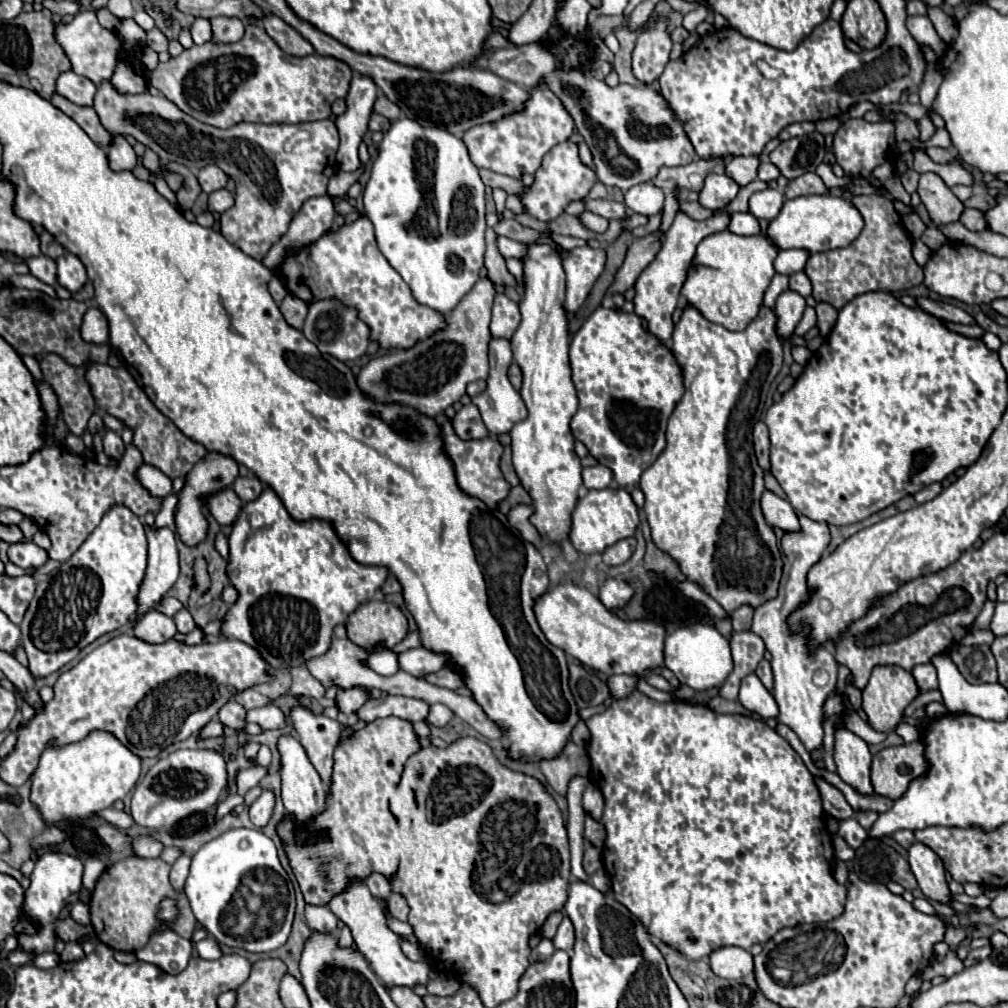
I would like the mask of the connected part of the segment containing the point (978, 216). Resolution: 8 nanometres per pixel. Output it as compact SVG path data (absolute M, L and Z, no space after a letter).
M966 207L966 209L962 211L960 223L962 223L966 229L970 229L970 231L982 231L982 229L986 229L986 221L984 221L984 217L982 217L982 211L970 209L970 207Z

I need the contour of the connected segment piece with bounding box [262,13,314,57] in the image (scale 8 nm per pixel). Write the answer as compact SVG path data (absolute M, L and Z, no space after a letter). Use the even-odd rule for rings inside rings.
M268 13L262 19L262 25L266 29L266 33L274 39L274 43L288 55L294 57L306 57L314 53L314 47L288 23L284 23L280 17Z

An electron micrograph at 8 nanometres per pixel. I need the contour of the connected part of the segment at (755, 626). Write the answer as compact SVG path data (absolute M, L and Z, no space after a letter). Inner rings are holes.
M800 515L800 525L802 531L798 533L786 533L782 539L782 549L788 557L784 563L784 579L780 581L780 595L764 607L758 607L754 611L754 621L752 621L752 631L764 641L766 649L772 653L772 671L774 671L774 699L780 707L778 721L788 725L804 743L808 751L822 749L822 737L824 737L824 701L828 695L834 693L836 689L836 679L838 679L838 663L834 659L834 653L828 649L810 649L808 647L808 631L792 633L788 629L788 615L808 599L808 585L806 585L806 573L808 569L820 561L824 549L830 543L830 531L826 523L812 521L804 515Z

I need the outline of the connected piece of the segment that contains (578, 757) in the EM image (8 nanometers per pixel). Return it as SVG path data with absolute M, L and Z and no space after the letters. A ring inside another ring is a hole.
M570 743L564 749L564 755L558 755L556 759L550 759L550 761L540 761L538 765L548 779L548 785L562 797L566 797L568 783L574 777L578 777L578 775L588 777L588 773L590 773L588 751L574 743Z

